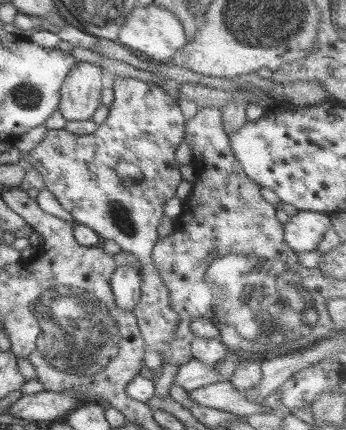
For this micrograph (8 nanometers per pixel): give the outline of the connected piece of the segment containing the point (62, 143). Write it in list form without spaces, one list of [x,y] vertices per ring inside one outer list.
[[[116,75],[113,93],[107,118],[90,136],[75,135],[65,128],[48,129],[41,142],[31,151],[23,152],[21,157],[39,171],[47,190],[73,216],[74,223],[89,227],[103,241],[115,241],[122,251],[129,252],[132,259],[141,262],[142,296],[133,309],[133,315],[147,347],[153,348],[162,357],[166,350],[164,345],[175,339],[175,329],[181,319],[171,309],[169,291],[155,268],[152,252],[160,239],[157,228],[164,217],[165,203],[176,196],[177,187],[183,180],[175,150],[185,141],[186,117],[176,99],[156,83]]]

